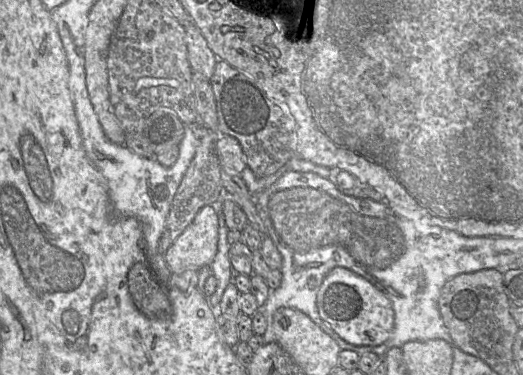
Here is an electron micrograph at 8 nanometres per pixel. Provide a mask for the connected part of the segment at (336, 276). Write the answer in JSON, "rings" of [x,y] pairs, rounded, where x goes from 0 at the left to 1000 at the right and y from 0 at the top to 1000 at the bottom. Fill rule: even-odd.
{"rings":[[[637,715],[620,741],[604,795],[614,851],[658,909],[679,923],[730,920],[753,877],[753,824],[746,797],[709,752],[656,715]]]}

